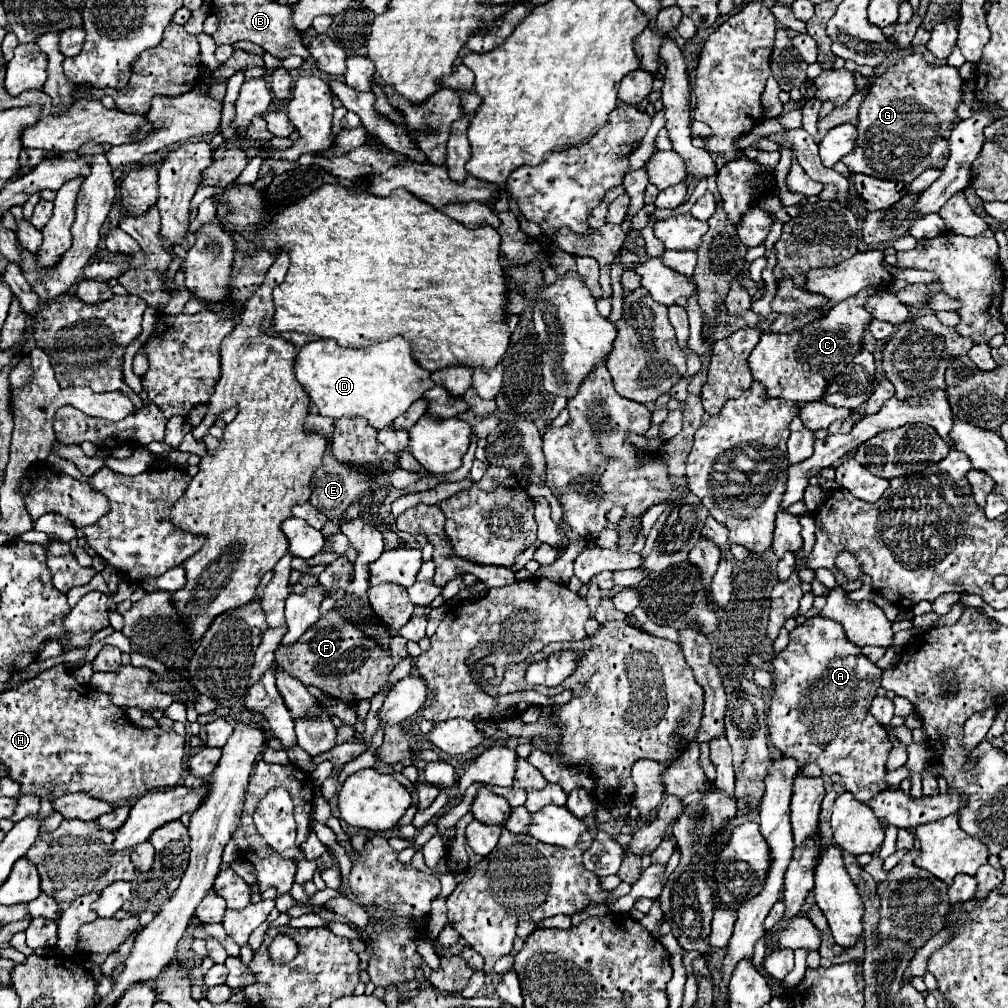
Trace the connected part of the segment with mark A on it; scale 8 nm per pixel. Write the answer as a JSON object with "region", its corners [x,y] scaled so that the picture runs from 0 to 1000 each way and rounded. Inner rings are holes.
{"region":[[[816,611],[799,615],[799,619],[785,627],[783,641],[773,647],[765,661],[769,675],[769,688],[761,708],[765,736],[775,748],[789,752],[793,760],[811,756],[816,764],[820,782],[813,806],[813,833],[801,833],[801,837],[789,839],[785,857],[779,865],[777,897],[781,899],[779,913],[783,913],[791,909],[803,883],[807,883],[809,849],[813,849],[809,837],[826,837],[822,812],[828,792],[840,784],[852,796],[858,796],[880,784],[878,756],[886,738],[878,720],[862,706],[868,685],[874,681],[876,667],[854,649],[852,641],[840,635],[836,621],[828,615]],[[824,768],[832,768],[834,778],[824,776]]]}

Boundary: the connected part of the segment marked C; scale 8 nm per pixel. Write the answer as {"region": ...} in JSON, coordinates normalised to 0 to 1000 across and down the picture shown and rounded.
{"region":[[[872,286],[854,288],[852,292],[828,302],[828,306],[797,323],[793,329],[759,329],[743,353],[747,375],[759,381],[761,391],[767,395],[789,399],[814,397],[816,385],[820,385],[820,381],[824,381],[824,377],[856,347],[856,329],[866,317],[858,308],[858,300],[868,290],[872,290]]]}

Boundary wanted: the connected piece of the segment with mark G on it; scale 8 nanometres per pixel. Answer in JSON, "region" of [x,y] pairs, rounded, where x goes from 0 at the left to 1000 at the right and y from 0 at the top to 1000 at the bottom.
{"region":[[[902,54],[902,56],[894,58],[888,65],[880,67],[866,81],[866,85],[852,109],[852,121],[850,121],[852,135],[850,135],[848,147],[834,161],[844,171],[854,171],[854,173],[860,173],[866,177],[888,179],[888,181],[904,181],[920,167],[934,169],[941,155],[939,135],[943,135],[943,127],[947,127],[947,123],[951,123],[947,107],[955,99],[953,83],[955,83],[955,79],[951,75],[951,69],[945,65],[939,65],[939,63],[938,65],[922,65],[916,60],[916,54]]]}

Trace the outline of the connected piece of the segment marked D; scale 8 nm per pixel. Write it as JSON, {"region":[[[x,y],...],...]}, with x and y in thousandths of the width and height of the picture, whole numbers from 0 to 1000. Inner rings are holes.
{"region":[[[392,333],[360,345],[340,345],[332,337],[313,337],[293,351],[293,373],[318,413],[358,413],[370,425],[386,423],[432,380],[408,353],[408,341]]]}

